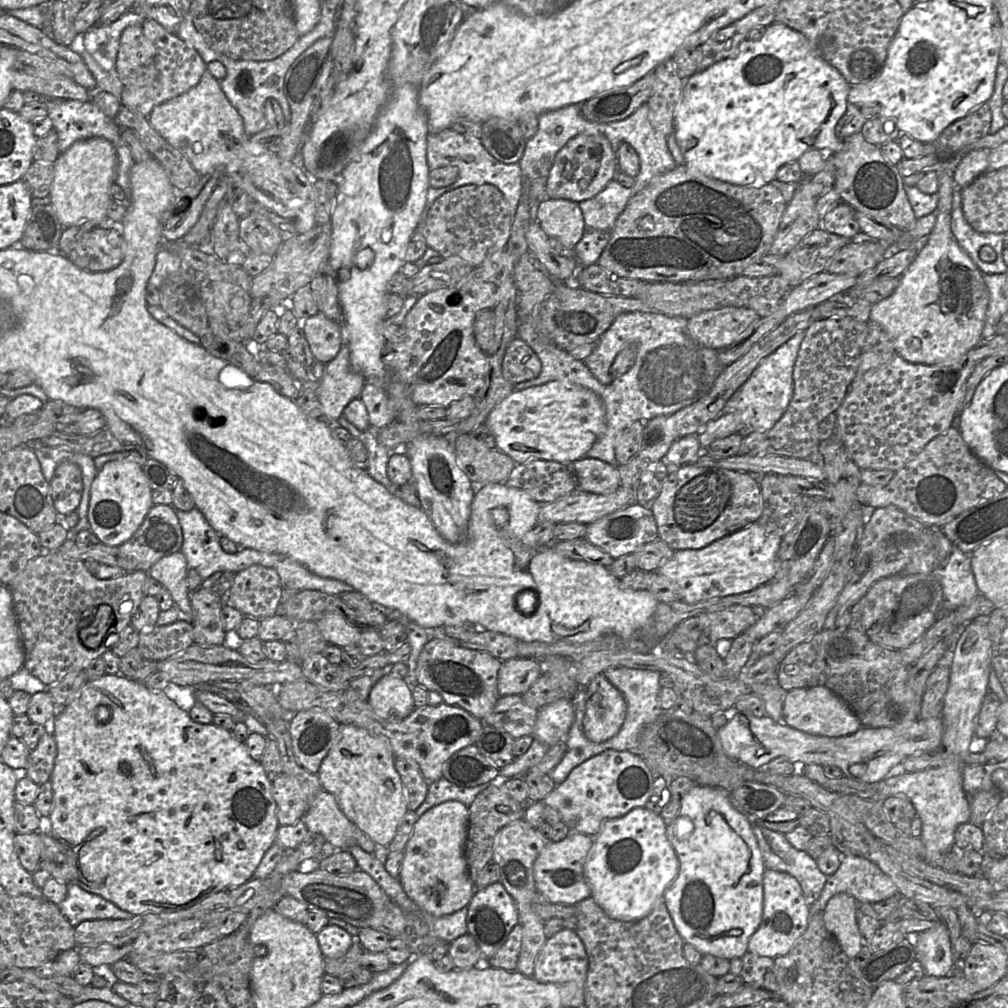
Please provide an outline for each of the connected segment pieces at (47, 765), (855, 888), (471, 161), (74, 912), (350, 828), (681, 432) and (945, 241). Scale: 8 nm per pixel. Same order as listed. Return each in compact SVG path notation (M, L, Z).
M46 732L37 747L30 751L27 767L21 773L25 773L37 785L43 785L50 781L57 753L54 735Z
M857 855L842 857L839 868L828 876L820 897L810 906L810 917L821 913L835 894L846 892L856 901L873 904L898 893L892 879L875 863Z
M451 127L444 129L439 133L429 133L427 137L426 155L427 164L430 170L444 166L455 166L458 168L459 174L456 181L449 186L442 188L429 187L417 231L422 231L429 210L437 198L448 191L469 184L492 184L497 187L504 197L512 222L518 204L523 198L523 176L518 162L505 164L498 161L484 148L480 139L469 134L455 132Z
M77 882L68 884L60 912L73 927L87 920L130 919L133 914L104 897L84 889Z
M325 790L310 801L302 820L310 834L321 834L327 843L339 850L348 851L357 845L371 854L375 851L376 844L349 821L333 794Z
M811 308L794 313L786 318L779 326L753 344L743 356L725 367L718 375L707 394L693 404L690 404L671 415L674 418L678 438L688 434L696 434L706 423L714 419L725 407L728 399L748 380L758 364L766 356L788 341L797 332L806 330L816 320L821 319L814 318Z
M944 171L937 173L939 174L939 203L936 224L927 239L923 241L911 265L900 277L900 283L894 293L874 304L870 313L870 321L884 328L897 354L907 362L925 365L954 362L982 339L990 298L983 273L958 244L951 231L952 200L957 189L953 175Z

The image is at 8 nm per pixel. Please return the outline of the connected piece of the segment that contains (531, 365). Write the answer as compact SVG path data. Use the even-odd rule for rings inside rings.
M515 337L507 346L502 375L506 381L515 385L537 377L542 364L535 352L520 338Z

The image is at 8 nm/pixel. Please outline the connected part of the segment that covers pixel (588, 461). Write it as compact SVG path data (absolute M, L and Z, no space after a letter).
M580 458L572 463L576 477L576 488L595 494L611 494L620 486L616 465L596 458Z

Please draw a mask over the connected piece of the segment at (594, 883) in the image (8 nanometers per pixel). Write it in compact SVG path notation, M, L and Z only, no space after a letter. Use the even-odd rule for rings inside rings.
M637 807L622 817L607 820L593 837L585 864L592 898L611 918L636 921L646 917L676 878L679 860L667 839L667 824L660 814Z

